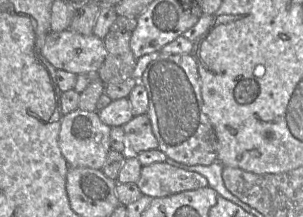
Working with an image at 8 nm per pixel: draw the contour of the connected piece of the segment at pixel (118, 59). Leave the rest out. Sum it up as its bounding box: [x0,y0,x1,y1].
[96,16,137,86]

